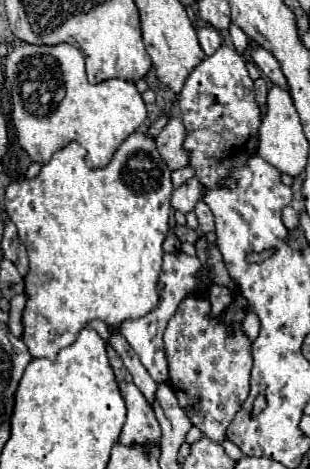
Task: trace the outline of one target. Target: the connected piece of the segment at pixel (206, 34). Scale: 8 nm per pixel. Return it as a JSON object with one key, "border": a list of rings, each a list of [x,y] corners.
{"border":[[[203,27],[203,29],[199,29],[199,31],[197,31],[197,37],[199,37],[199,45],[201,45],[201,49],[203,49],[203,53],[205,53],[207,57],[211,57],[211,55],[219,49],[219,45],[221,45],[219,31],[213,29],[213,27]]]}

